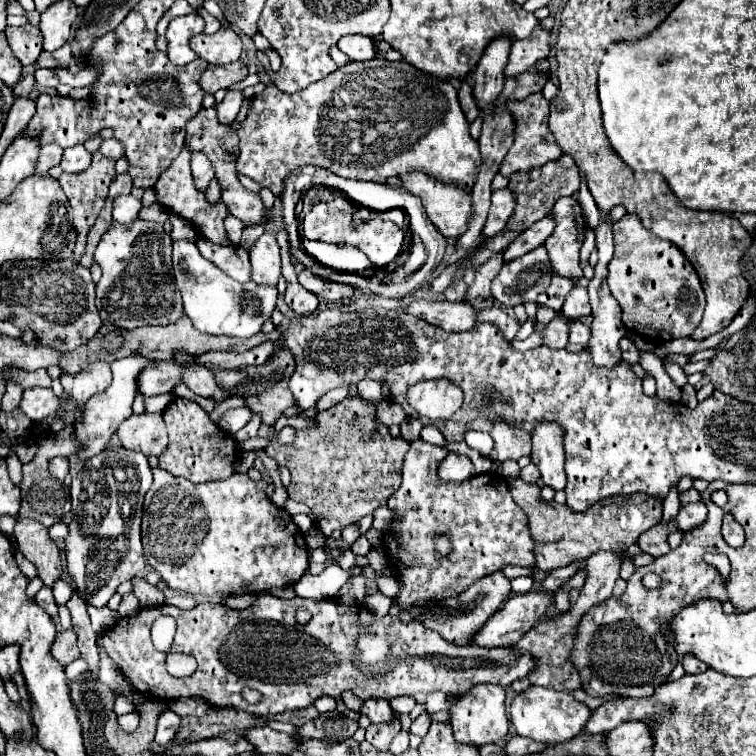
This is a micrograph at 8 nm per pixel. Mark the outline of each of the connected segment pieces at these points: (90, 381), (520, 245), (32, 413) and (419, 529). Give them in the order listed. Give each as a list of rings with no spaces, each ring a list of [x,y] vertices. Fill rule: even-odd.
[[[92,362],[92,364],[88,364],[86,370],[82,370],[74,376],[72,400],[76,402],[76,420],[80,416],[82,406],[86,404],[86,400],[96,392],[106,390],[108,386],[110,386],[110,364],[108,362]]]
[[[550,216],[534,222],[530,228],[526,228],[524,232],[520,232],[508,246],[506,250],[502,250],[502,256],[504,256],[504,262],[510,262],[514,258],[520,258],[524,256],[526,252],[538,248],[544,244],[546,236],[550,236],[554,230],[554,220]]]
[[[26,388],[20,410],[34,422],[46,418],[58,408],[58,398],[50,388]]]
[[[416,440],[410,444],[410,450],[404,458],[402,468],[402,486],[388,500],[388,508],[394,514],[390,532],[384,534],[384,548],[390,566],[396,570],[396,578],[402,582],[402,588],[396,596],[396,602],[402,608],[410,608],[416,600],[444,600],[464,592],[474,580],[488,576],[500,570],[506,564],[516,566],[534,566],[532,538],[528,532],[528,520],[522,508],[512,500],[506,478],[496,472],[478,474],[466,482],[442,482],[436,474],[438,462],[448,454],[446,448]],[[434,534],[446,534],[452,540],[452,552],[448,556],[438,556],[434,550]]]

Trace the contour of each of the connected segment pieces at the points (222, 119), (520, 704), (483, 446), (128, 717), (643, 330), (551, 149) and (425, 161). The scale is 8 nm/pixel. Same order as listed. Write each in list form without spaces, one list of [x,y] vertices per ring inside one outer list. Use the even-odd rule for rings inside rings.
[[[226,92],[226,98],[216,106],[218,110],[218,122],[220,124],[232,124],[240,112],[244,96],[240,92]]]
[[[530,686],[520,692],[510,704],[510,722],[514,724],[518,736],[532,738],[536,742],[560,744],[578,736],[590,718],[590,708],[578,702],[570,692],[558,692],[542,686]]]
[[[468,430],[466,436],[464,436],[464,442],[472,448],[472,450],[478,450],[482,456],[488,456],[490,450],[492,450],[492,438],[490,434],[486,432],[476,432],[476,430]]]
[[[130,712],[130,714],[124,714],[124,716],[118,716],[118,724],[120,724],[120,728],[124,732],[132,734],[140,724],[140,714],[138,712]]]
[[[634,214],[622,216],[612,228],[614,258],[608,264],[608,288],[624,314],[636,310],[636,320],[622,320],[624,326],[652,342],[690,336],[706,306],[704,290],[694,266],[676,244],[648,232]]]
[[[542,92],[530,94],[524,100],[506,100],[506,108],[510,110],[510,114],[516,120],[516,128],[514,128],[514,144],[510,146],[506,158],[500,164],[500,174],[510,178],[516,172],[530,172],[532,168],[538,168],[546,162],[558,160],[558,156],[562,156],[562,150],[558,148],[552,132],[548,130],[548,110],[550,110],[550,102],[544,98]]]
[[[378,58],[348,62],[344,68],[338,68],[330,76],[294,94],[284,94],[274,84],[268,84],[264,92],[256,94],[246,120],[238,130],[240,152],[236,170],[268,186],[272,192],[282,192],[282,182],[288,172],[304,164],[326,168],[342,178],[380,184],[384,184],[388,176],[420,170],[440,182],[458,184],[462,190],[470,192],[472,176],[476,168],[480,168],[482,158],[478,142],[470,136],[468,126],[470,124],[458,104],[456,88],[448,80],[422,72],[408,62],[388,62]]]

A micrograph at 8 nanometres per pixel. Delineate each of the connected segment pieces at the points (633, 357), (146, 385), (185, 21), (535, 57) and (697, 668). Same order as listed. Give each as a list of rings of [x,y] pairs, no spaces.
[[[626,336],[620,340],[620,350],[624,352],[624,354],[622,354],[622,358],[624,358],[624,362],[626,362],[626,364],[634,366],[634,364],[638,364],[638,362],[640,362],[640,352],[636,350],[634,342],[630,342]]]
[[[176,360],[154,362],[138,376],[138,392],[142,396],[170,394],[178,384],[182,384],[182,364]]]
[[[200,14],[178,16],[170,22],[166,38],[168,38],[168,58],[172,64],[188,64],[198,58],[188,46],[190,38],[198,32],[204,32],[204,20]]]
[[[538,26],[528,38],[516,40],[512,44],[510,60],[508,60],[504,76],[518,76],[526,72],[532,64],[546,58],[548,52],[550,52],[550,34]]]
[[[684,656],[682,658],[682,666],[688,674],[698,674],[698,672],[706,672],[708,664],[704,664],[702,660],[698,660],[696,656]]]

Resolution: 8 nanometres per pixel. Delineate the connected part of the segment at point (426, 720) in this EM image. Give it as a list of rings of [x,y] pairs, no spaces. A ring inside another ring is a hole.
[[[420,714],[420,716],[412,722],[410,734],[416,734],[416,736],[426,736],[430,722],[432,722],[432,720],[430,720],[430,714]]]

